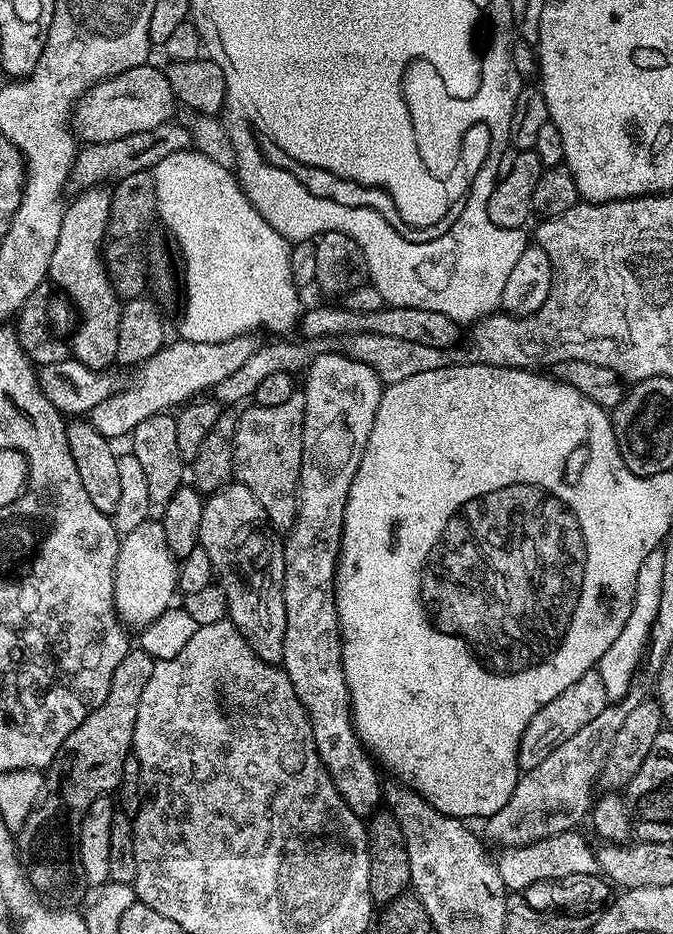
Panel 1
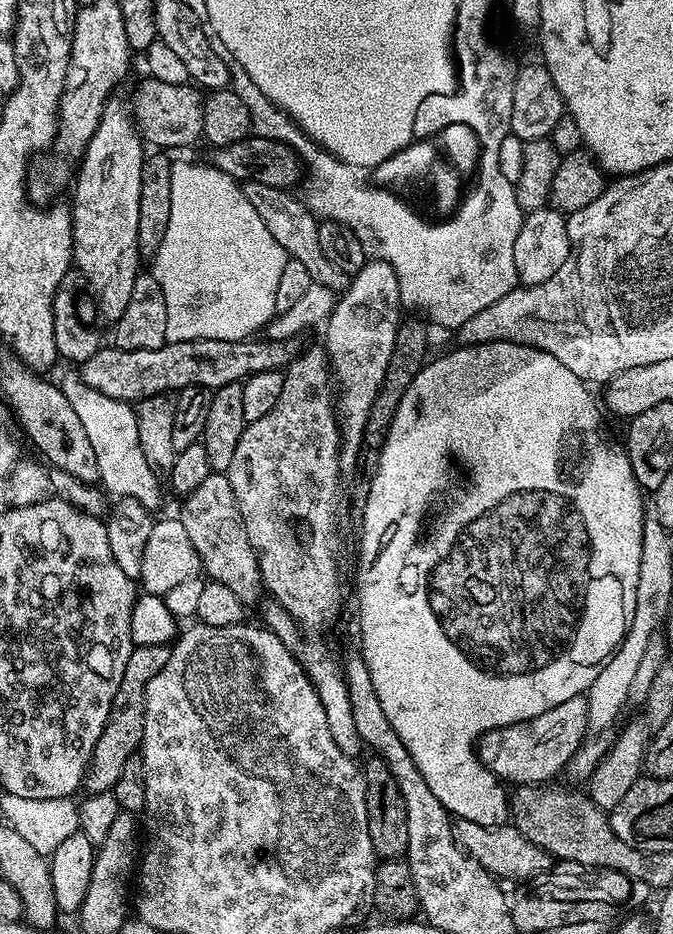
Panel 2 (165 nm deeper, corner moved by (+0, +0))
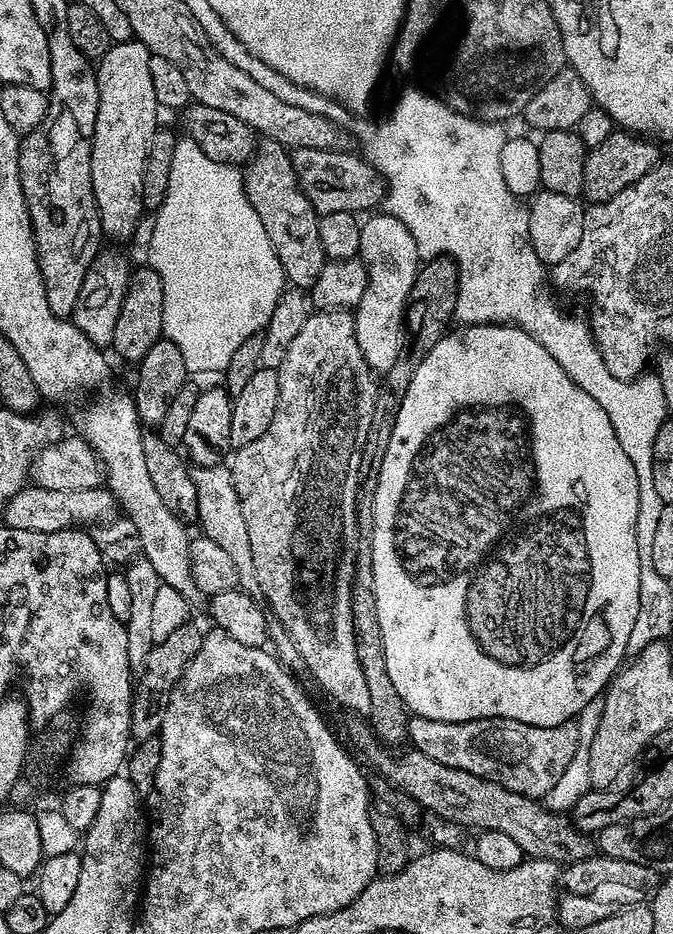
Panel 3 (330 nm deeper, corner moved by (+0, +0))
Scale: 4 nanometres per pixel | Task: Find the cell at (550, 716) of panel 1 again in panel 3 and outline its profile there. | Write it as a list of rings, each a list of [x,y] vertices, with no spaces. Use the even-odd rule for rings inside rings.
[[[412,714],[408,717],[408,740],[411,747],[422,754],[430,754],[434,762],[498,782],[506,790],[523,796],[544,798],[574,757],[578,726],[576,720],[564,720],[558,726],[530,726],[506,718],[442,722]]]

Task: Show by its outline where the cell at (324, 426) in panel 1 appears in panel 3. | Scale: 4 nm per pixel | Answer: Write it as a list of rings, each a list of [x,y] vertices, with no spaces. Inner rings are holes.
[[[387,214],[376,215],[369,215],[360,225],[362,242],[359,259],[368,267],[368,285],[366,294],[362,294],[355,306],[354,315],[358,346],[373,373],[383,374],[394,366],[394,362],[398,362],[406,347],[404,309],[408,306],[410,286],[414,286],[422,257],[414,238],[410,238],[410,230],[406,230],[398,218]]]

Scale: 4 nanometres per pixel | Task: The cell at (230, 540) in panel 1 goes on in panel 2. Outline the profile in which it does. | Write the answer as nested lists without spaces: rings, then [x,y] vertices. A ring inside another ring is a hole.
[[[227,475],[207,476],[202,486],[198,486],[188,496],[183,497],[181,504],[184,505],[178,512],[178,519],[182,522],[182,526],[186,526],[190,542],[194,542],[194,550],[198,554],[203,571],[205,573],[208,571],[207,579],[226,586],[246,606],[252,606],[252,603],[255,605],[256,595],[262,592],[260,567],[254,546],[250,546],[250,538],[242,522],[240,507],[236,505],[234,490]]]

